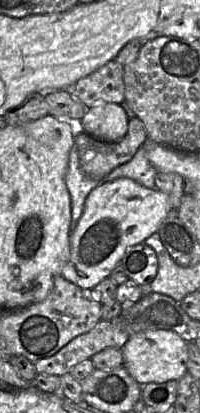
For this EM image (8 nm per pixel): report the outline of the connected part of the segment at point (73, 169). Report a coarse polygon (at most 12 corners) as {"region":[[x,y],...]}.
{"region":[[75,147],[69,154],[65,182],[71,199],[71,232],[88,194],[100,183],[79,164]]}

